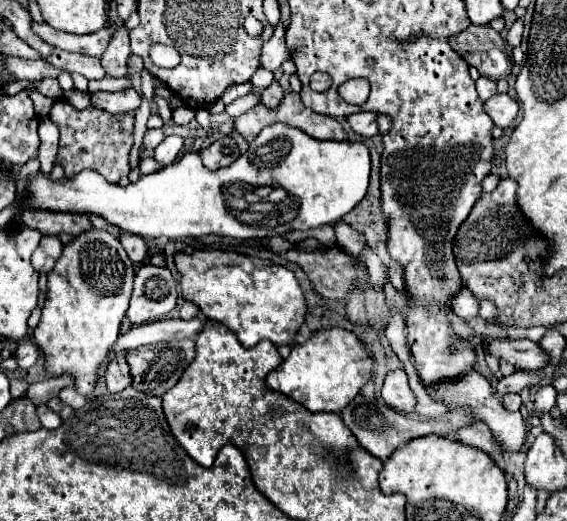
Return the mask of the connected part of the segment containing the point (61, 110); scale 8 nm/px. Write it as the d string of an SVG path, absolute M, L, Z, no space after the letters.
M57 100L49 112L49 120L59 128L59 152L57 162L63 164L65 176L71 178L81 170L97 170L107 182L119 182L123 176L131 172L129 154L133 146L133 112L125 114L109 114L105 110L97 110L93 106L85 110L75 110L67 100Z

